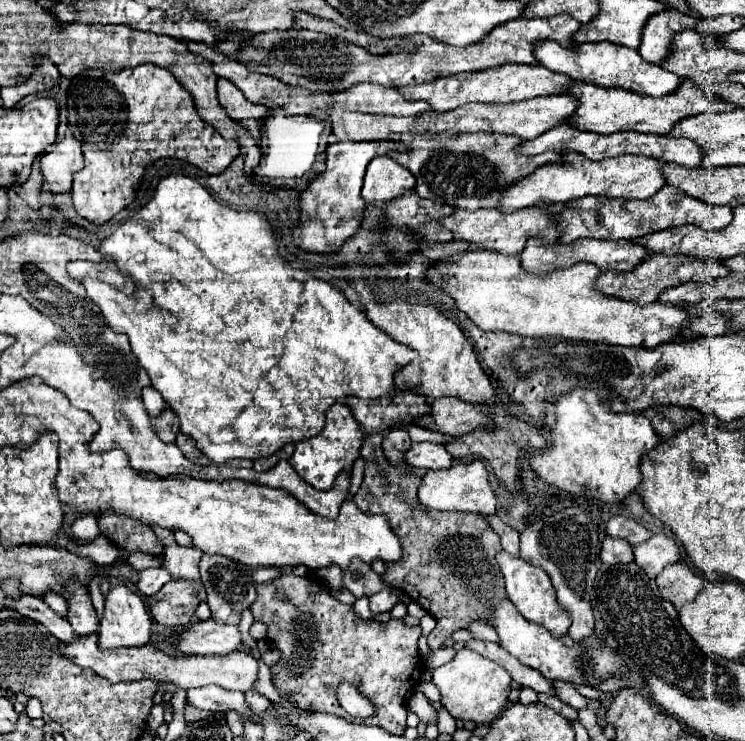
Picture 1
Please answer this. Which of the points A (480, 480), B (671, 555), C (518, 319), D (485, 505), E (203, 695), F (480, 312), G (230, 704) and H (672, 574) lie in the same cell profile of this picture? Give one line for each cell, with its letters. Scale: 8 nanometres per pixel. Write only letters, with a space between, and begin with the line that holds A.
A D
B
C F
E G
H

